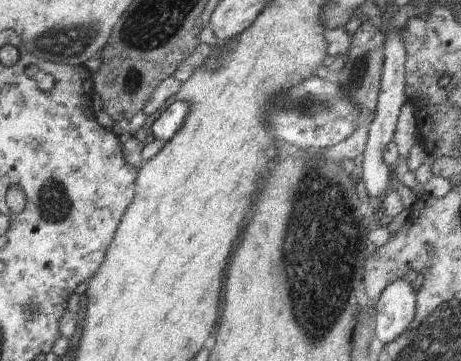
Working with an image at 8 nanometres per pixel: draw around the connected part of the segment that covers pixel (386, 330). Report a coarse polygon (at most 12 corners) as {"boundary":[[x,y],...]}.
{"boundary":[[402,278],[380,294],[374,335],[384,345],[416,315],[416,292]]}

